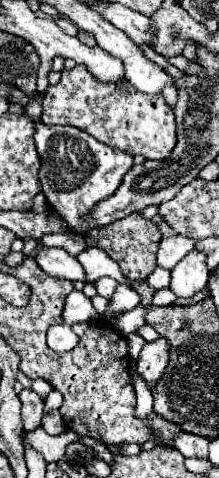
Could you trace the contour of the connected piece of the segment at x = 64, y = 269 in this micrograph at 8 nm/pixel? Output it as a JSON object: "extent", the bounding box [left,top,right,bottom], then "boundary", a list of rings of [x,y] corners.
{"extent":[34,246,86,282],"boundary":[[[44,246],[38,254],[34,254],[34,260],[50,276],[66,278],[66,280],[72,280],[72,282],[76,282],[76,280],[86,282],[86,270],[78,262],[78,258],[68,254],[62,248],[46,248]]]}

